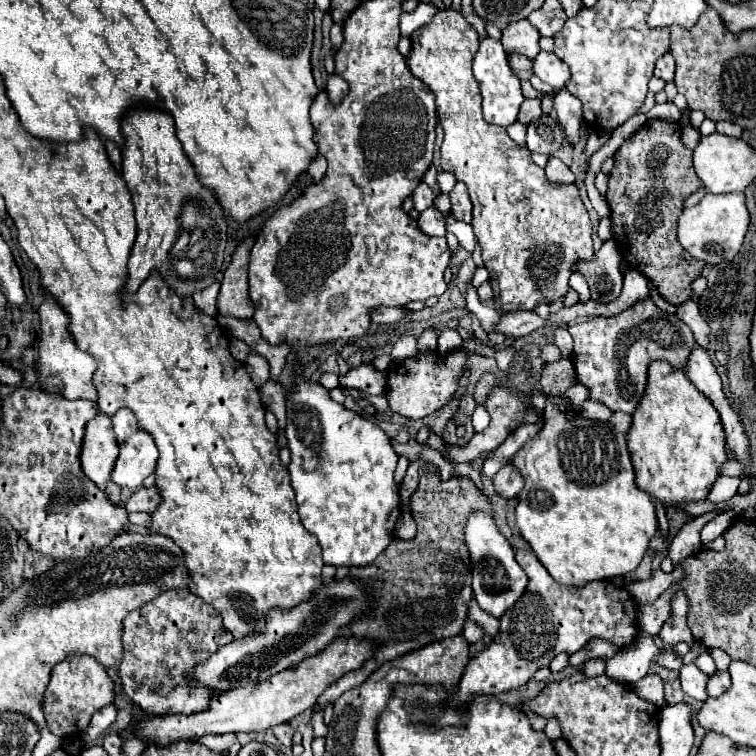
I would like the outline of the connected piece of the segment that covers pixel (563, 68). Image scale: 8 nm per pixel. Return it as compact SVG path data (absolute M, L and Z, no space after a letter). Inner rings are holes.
M540 50L538 56L534 58L534 74L556 90L564 88L566 80L570 78L568 66L562 60L558 60L554 52L546 52L546 50Z

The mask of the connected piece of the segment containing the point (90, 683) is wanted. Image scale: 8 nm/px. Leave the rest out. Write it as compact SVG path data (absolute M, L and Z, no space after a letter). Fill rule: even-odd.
M74 654L64 662L56 664L52 668L52 678L46 686L42 700L42 712L46 716L50 732L58 736L64 744L70 744L76 738L80 738L94 712L114 704L114 688L116 686L108 676L108 672L92 656Z

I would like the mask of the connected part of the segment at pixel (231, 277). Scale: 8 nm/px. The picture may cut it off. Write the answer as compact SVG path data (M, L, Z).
M246 238L234 252L228 270L224 272L224 282L218 294L220 316L250 320L254 314L254 304L248 294L248 254L252 244L254 238Z

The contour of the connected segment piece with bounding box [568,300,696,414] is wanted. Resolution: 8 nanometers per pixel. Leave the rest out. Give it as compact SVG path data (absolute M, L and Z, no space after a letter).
M640 300L632 308L612 318L592 318L568 328L574 338L574 366L578 382L590 388L590 398L604 402L610 410L632 414L644 392L648 380L648 366L652 360L666 360L670 366L684 370L690 352L694 350L694 334L688 324L682 324L676 314L662 312L652 300Z

